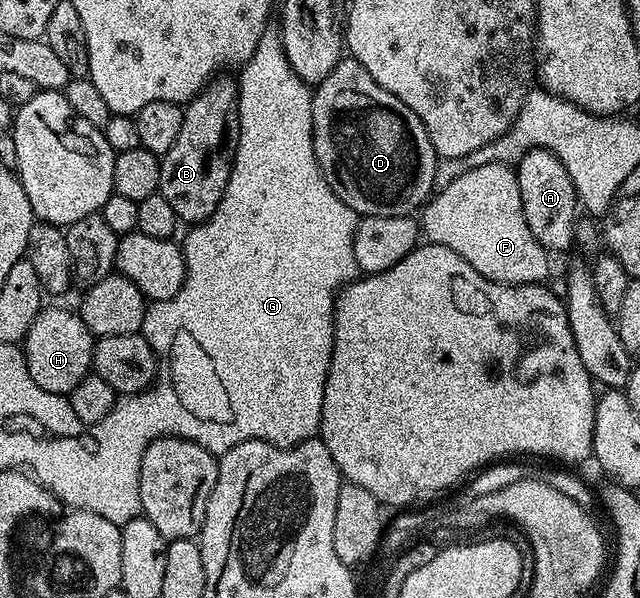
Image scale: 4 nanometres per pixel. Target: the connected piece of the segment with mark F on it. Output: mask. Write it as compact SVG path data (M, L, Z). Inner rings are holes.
M487 163L469 167L453 183L437 190L422 208L422 235L427 242L446 245L454 249L462 261L466 261L475 271L482 273L495 283L539 283L548 275L549 252L530 233L526 225L526 213L522 213L522 193L518 189L518 177L507 163ZM456 199L456 207L448 207L448 202Z

